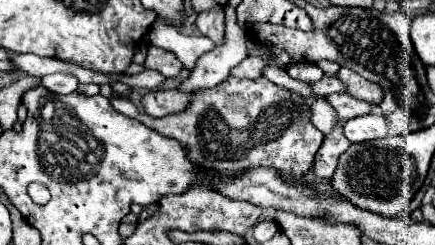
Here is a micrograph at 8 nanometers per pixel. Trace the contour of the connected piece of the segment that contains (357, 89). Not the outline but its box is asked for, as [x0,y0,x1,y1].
[338,68,382,104]

